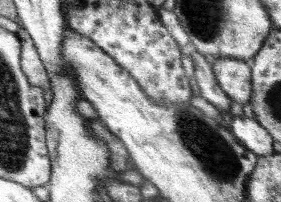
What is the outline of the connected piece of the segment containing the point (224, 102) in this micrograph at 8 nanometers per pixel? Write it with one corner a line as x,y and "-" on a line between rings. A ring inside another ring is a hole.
194,48
191,52
190,59
194,64
194,78
196,78
197,86
199,86
199,94
207,102
210,102
217,109
221,110
221,112
229,112
232,100
225,94
224,89
217,84
212,64
209,64
208,59

